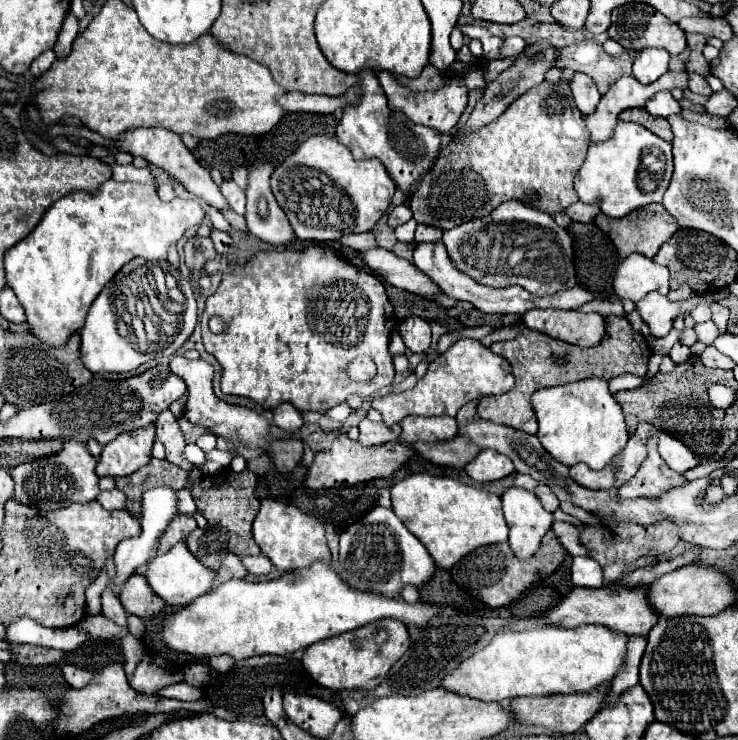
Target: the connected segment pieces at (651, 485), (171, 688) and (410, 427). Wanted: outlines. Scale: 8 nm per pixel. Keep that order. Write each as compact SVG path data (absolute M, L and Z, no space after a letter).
M648 442L648 458L642 462L640 470L632 480L618 488L620 498L658 498L660 492L674 486L682 486L686 480L682 474L670 470L656 450L656 442Z
M184 682L164 686L164 688L158 690L158 696L162 696L162 698L176 698L176 700L186 700L186 694L202 694L202 690L200 688L192 688L192 686L184 684Z
M408 416L400 422L402 434L400 440L404 444L416 444L416 442L438 442L438 440L450 440L458 434L458 424L450 416L438 416L438 418L422 418L422 416Z

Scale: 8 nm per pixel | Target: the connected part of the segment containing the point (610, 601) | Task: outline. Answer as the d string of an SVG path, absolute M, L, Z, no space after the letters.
M602 586L602 588L574 588L560 606L552 608L544 618L548 624L562 628L578 628L582 624L598 624L614 632L622 632L626 636L646 636L648 630L658 622L656 614L652 614L652 606L648 606L648 598L644 598L644 590L648 586L640 586L640 590L624 590L624 586Z

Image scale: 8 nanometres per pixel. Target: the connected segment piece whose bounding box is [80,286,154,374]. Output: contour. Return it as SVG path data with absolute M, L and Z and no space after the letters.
M108 286L108 290L102 290L100 296L94 300L94 304L90 306L86 324L80 332L82 336L82 346L80 346L80 358L84 362L84 366L88 370L96 372L132 372L136 370L140 364L154 360L154 354L144 354L134 350L134 346L122 338L116 330L116 312L112 310L112 286Z

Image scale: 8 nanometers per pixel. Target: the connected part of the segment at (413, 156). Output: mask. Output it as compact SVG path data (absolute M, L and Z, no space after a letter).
M368 70L360 72L360 76L362 76L360 104L344 108L342 120L336 126L336 138L352 152L356 160L378 158L388 168L388 176L394 180L394 184L404 194L410 194L414 182L434 166L440 152L442 134L436 128L412 124L402 112L390 110L378 78Z

